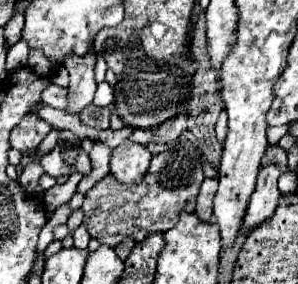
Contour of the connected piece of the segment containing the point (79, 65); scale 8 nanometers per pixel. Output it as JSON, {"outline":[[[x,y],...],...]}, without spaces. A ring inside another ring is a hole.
{"outline":[[[88,50],[84,56],[68,54],[62,60],[62,66],[70,72],[70,94],[68,94],[68,108],[70,114],[80,114],[94,98],[96,92],[96,80],[94,80],[94,64],[96,54],[94,50]]]}

